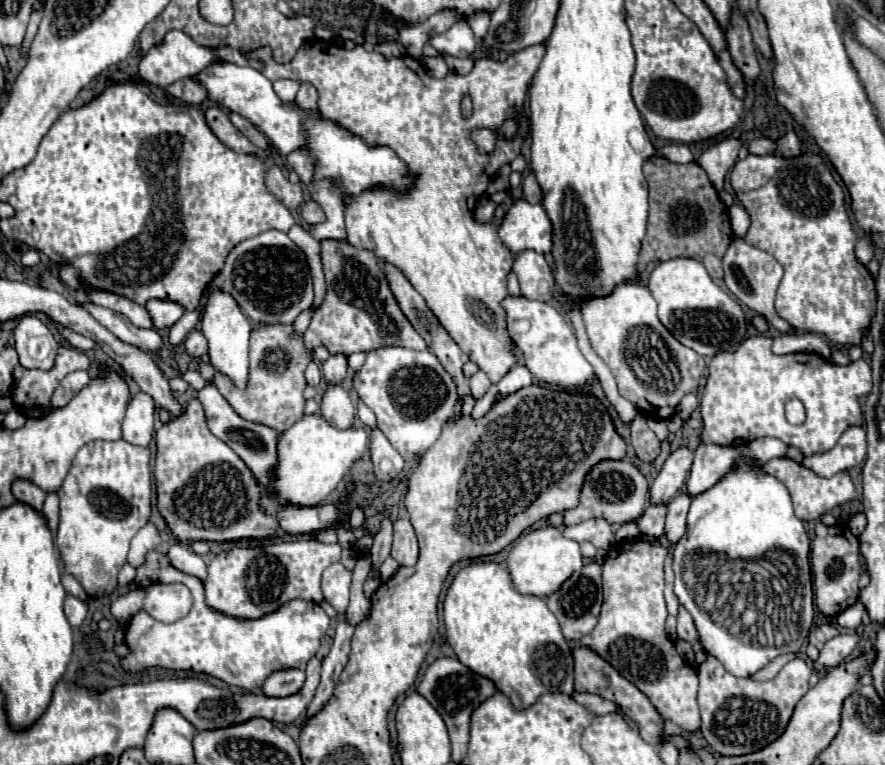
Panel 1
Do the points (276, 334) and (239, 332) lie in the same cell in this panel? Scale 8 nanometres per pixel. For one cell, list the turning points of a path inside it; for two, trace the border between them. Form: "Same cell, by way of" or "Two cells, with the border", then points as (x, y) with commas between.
Two cells, with the border (215, 372), (226, 375), (238, 389), (244, 390), (247, 387), (249, 379), (249, 340), (251, 332), (255, 327)

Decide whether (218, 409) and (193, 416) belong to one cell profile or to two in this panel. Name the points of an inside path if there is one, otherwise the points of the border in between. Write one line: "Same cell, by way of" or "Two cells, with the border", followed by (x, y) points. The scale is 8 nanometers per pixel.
Two cells, with the border (195, 396), (205, 411), (208, 429), (240, 456), (240, 459), (250, 468), (256, 480)

